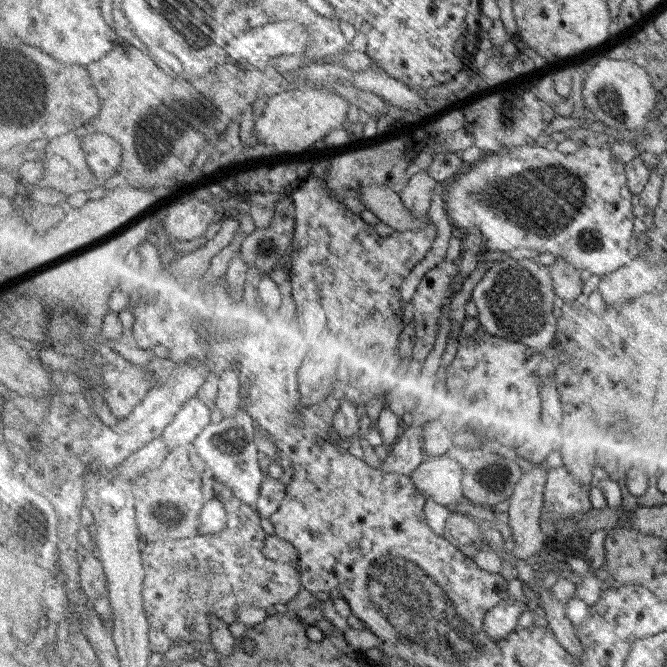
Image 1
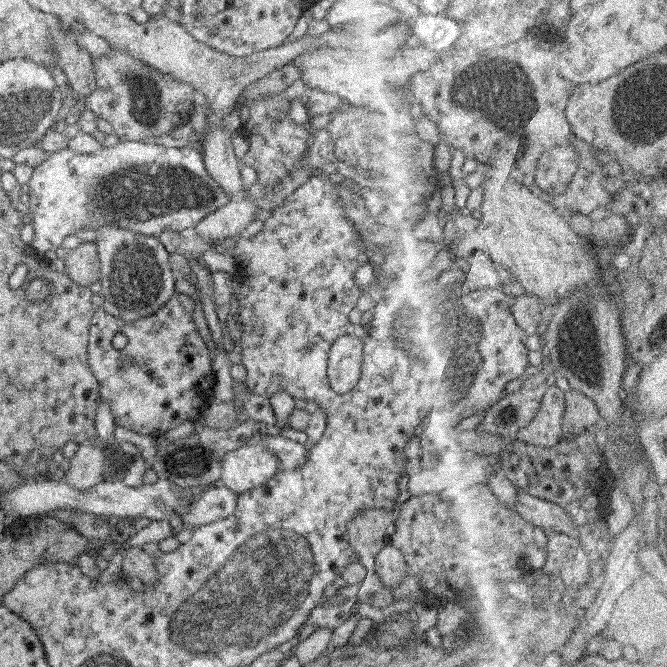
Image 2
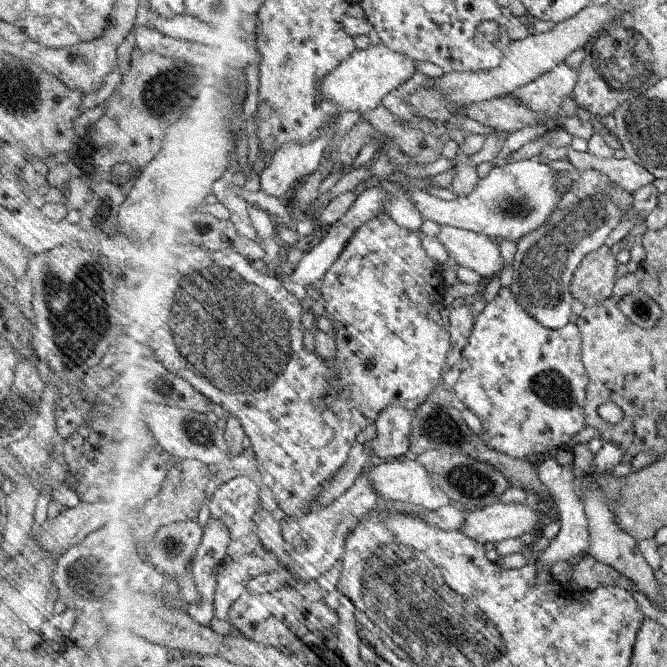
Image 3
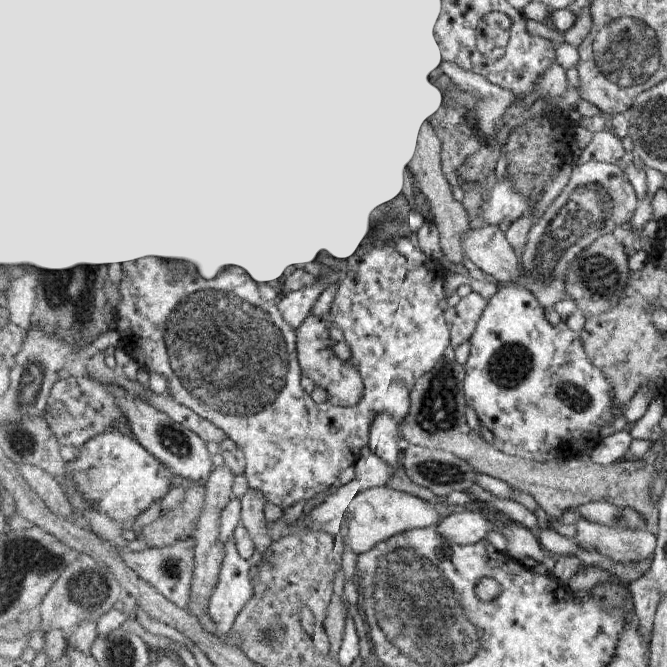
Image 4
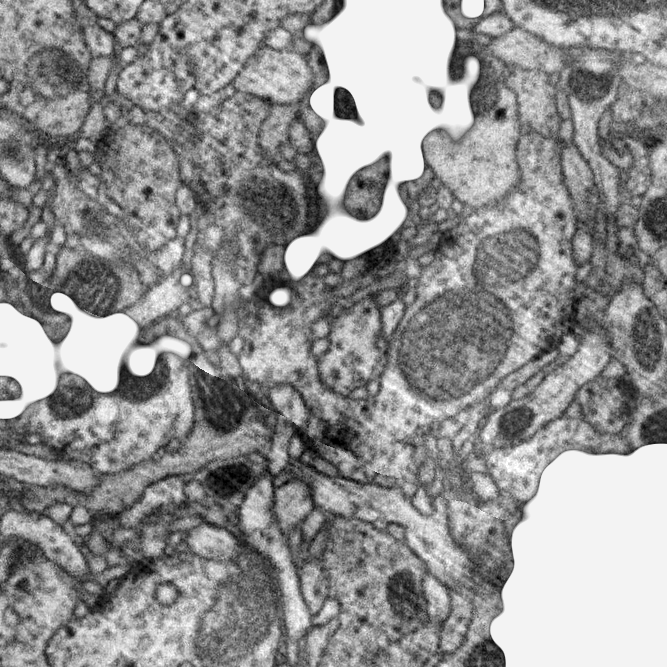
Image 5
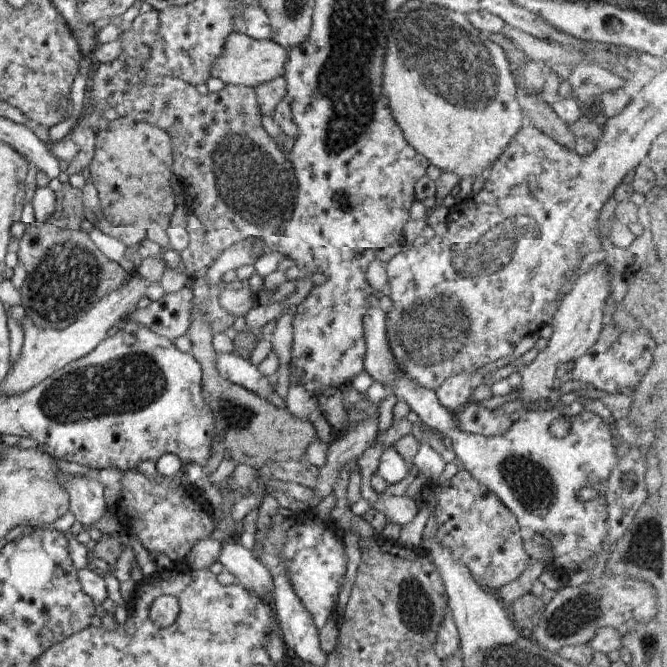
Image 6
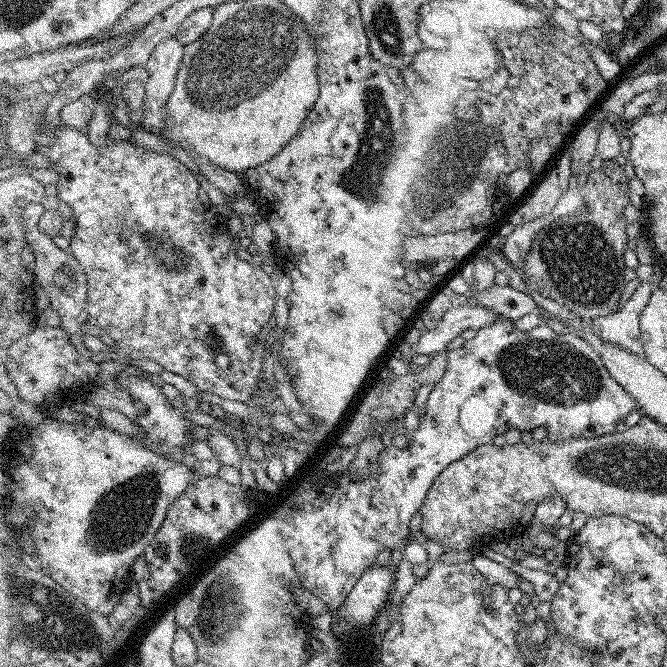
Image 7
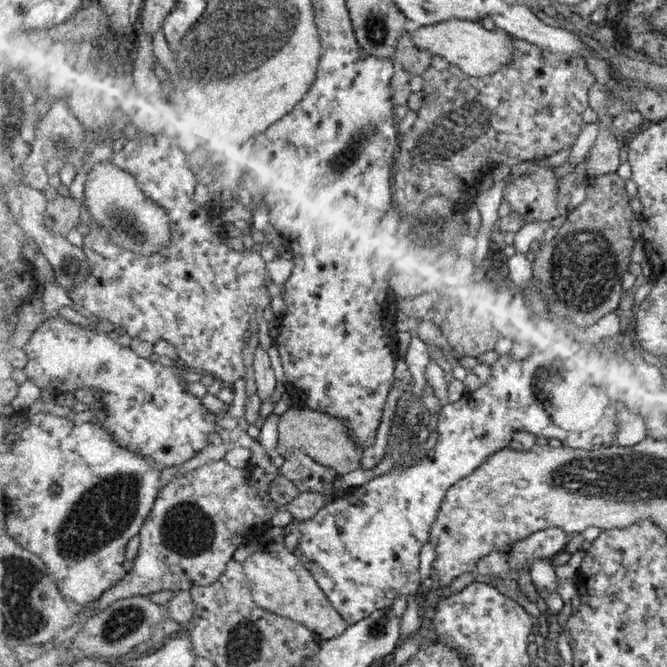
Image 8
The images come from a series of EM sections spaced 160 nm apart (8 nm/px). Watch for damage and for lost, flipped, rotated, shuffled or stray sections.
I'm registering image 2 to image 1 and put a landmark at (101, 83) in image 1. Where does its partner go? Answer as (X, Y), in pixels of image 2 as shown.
(559, 97)

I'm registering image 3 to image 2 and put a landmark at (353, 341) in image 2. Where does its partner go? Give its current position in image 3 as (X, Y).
(318, 356)

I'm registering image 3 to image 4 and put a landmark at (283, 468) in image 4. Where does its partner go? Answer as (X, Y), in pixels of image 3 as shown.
(286, 446)

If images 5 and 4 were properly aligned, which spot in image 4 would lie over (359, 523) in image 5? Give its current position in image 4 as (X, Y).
(290, 545)

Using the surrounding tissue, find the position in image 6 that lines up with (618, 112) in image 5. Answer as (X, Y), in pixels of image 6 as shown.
(614, 105)

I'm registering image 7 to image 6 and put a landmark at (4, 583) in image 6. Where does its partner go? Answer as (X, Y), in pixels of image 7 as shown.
(648, 573)

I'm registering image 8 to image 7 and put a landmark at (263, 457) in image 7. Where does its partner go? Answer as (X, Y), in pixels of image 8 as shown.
(258, 440)

